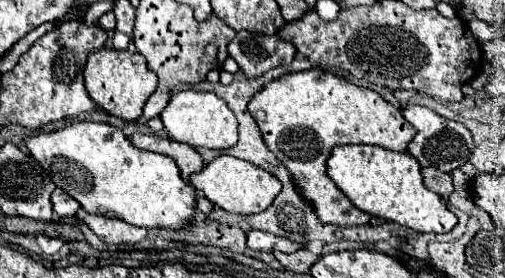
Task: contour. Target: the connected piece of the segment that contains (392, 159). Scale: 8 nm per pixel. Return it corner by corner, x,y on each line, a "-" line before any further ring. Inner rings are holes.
335,146
327,160
327,174
351,204
367,214
397,222
417,232
449,232
457,224
457,216
443,204
441,196
425,188
421,166
413,156
409,156
409,152
393,152
381,146

